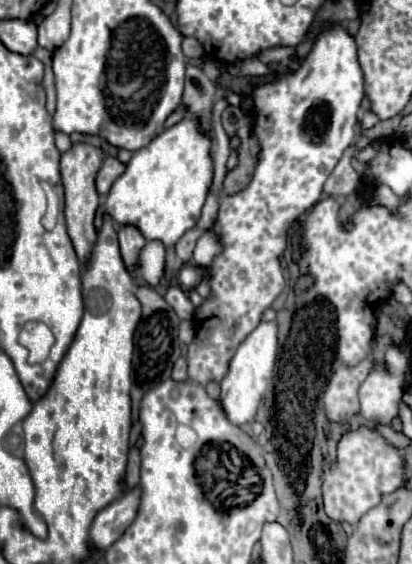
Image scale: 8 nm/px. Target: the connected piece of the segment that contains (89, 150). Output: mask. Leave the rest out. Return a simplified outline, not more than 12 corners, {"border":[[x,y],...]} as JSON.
{"border":[[74,142],[60,160],[68,234],[82,264],[96,240],[102,148]]}

